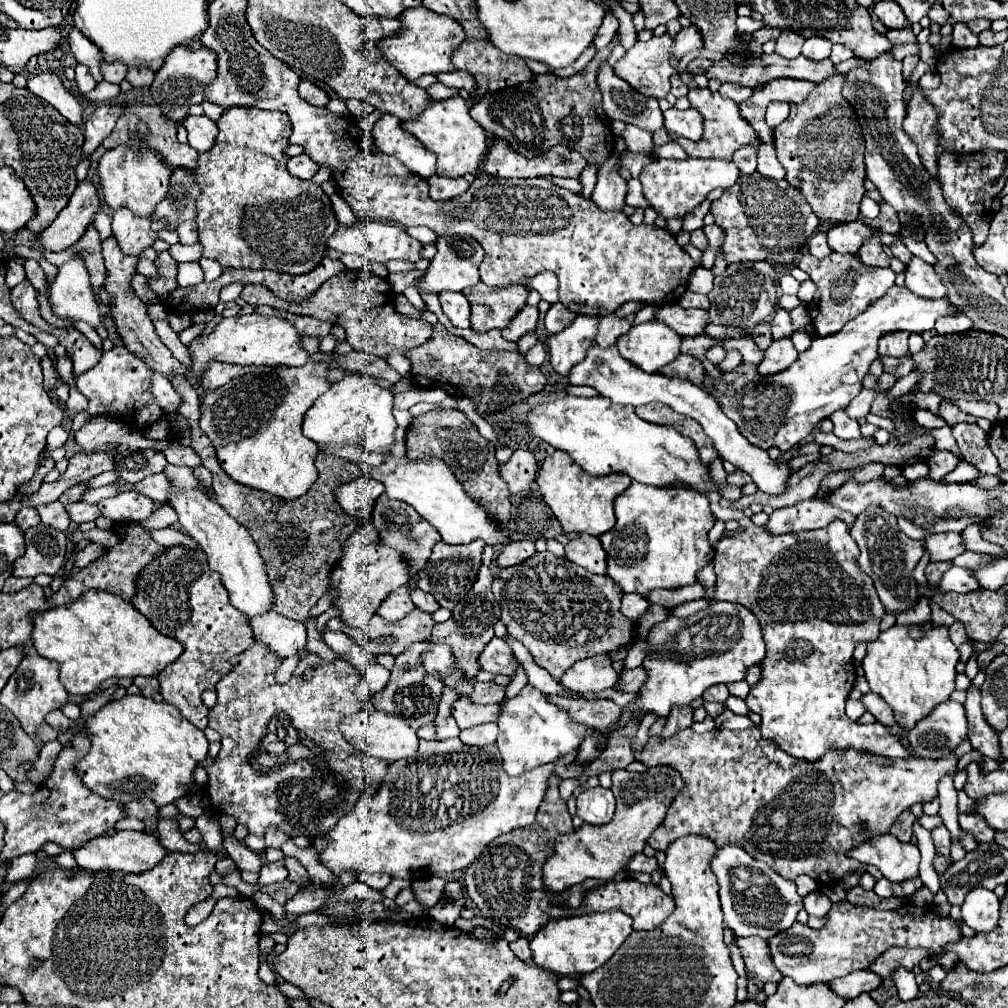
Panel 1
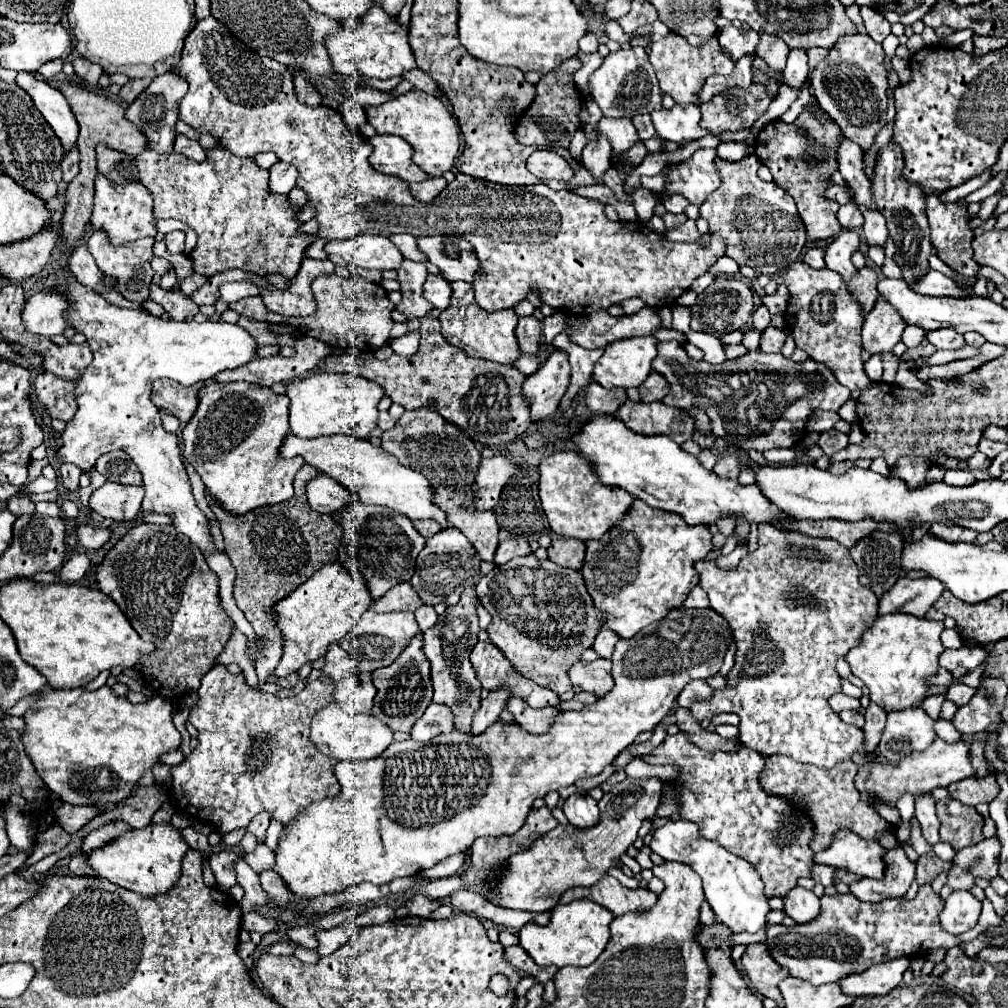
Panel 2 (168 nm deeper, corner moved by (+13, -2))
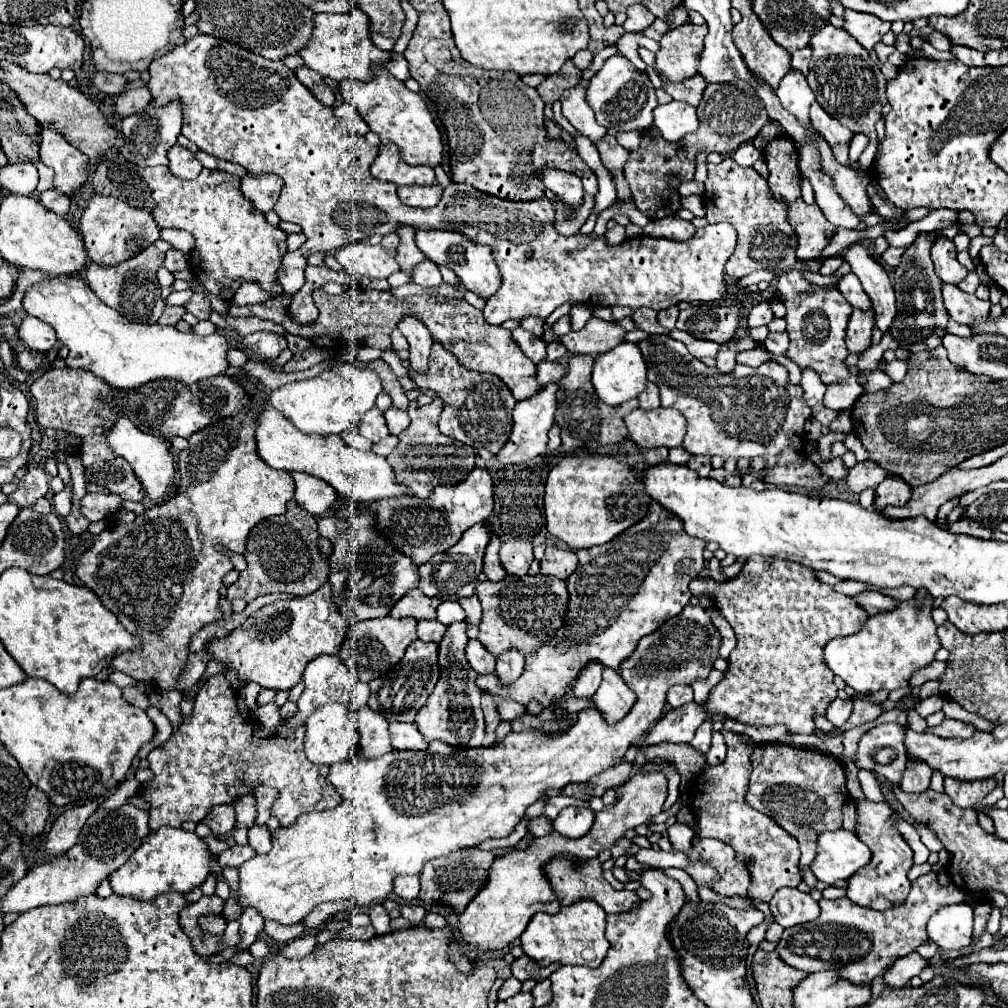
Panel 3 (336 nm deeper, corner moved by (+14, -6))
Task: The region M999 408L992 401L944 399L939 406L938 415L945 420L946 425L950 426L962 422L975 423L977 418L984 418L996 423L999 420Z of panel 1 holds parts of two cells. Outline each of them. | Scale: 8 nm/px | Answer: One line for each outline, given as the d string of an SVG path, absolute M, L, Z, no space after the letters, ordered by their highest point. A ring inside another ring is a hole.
M944 399L941 401L938 411L939 417L947 423L946 425L952 426L958 423L975 423L976 419L971 415L964 413L954 404L954 400Z
M959 399L954 401L954 404L959 408L959 410L971 415L975 419L984 418L993 423L996 423L997 420L999 420L1000 407L992 401L979 401L978 399L967 401Z

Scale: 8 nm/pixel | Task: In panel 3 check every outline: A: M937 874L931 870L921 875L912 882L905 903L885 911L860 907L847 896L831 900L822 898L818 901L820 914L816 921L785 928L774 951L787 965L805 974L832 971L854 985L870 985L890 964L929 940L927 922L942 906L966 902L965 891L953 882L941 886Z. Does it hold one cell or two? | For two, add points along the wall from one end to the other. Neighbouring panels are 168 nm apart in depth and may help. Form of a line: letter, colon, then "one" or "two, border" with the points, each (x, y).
A: one

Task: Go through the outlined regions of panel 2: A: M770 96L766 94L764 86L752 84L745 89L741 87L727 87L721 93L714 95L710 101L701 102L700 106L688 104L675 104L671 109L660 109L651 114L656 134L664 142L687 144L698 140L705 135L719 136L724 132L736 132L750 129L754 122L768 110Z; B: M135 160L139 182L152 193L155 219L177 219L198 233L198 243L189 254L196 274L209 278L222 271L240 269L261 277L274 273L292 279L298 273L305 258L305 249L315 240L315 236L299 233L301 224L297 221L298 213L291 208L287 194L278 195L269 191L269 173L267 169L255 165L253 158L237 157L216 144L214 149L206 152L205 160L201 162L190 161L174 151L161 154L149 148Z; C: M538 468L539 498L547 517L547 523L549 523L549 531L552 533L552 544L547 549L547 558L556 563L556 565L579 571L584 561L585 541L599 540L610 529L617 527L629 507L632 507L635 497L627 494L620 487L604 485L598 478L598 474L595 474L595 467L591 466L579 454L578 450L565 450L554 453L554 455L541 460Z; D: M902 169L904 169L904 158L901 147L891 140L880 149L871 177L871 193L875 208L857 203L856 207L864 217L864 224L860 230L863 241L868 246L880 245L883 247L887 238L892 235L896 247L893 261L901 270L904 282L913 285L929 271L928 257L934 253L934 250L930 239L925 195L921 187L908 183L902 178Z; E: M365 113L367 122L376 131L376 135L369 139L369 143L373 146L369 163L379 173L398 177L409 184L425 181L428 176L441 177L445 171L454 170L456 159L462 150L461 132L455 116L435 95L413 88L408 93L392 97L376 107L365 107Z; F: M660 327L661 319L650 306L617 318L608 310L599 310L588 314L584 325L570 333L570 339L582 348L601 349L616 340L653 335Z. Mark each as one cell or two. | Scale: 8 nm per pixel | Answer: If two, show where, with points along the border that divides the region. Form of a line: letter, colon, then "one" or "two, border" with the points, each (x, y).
A: two, border (700, 106), (700, 119), (698, 122), (709, 133)
B: one
C: two, border (552, 535), (578, 538), (584, 542)
D: two, border (875, 208), (885, 219), (887, 230), (891, 234)
E: two, border (376, 134), (389, 133), (400, 136), (411, 147), (411, 158), (428, 175)
F: one

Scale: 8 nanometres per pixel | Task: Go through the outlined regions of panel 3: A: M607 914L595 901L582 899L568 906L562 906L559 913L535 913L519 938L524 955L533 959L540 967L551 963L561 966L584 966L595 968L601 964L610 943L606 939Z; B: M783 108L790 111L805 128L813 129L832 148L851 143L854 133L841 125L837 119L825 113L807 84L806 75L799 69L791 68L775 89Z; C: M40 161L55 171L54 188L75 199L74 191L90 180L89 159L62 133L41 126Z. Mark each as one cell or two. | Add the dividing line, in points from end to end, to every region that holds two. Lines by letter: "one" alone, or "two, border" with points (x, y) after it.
A: one
B: two, border (815, 101), (809, 106), (808, 110), (812, 128)
C: one

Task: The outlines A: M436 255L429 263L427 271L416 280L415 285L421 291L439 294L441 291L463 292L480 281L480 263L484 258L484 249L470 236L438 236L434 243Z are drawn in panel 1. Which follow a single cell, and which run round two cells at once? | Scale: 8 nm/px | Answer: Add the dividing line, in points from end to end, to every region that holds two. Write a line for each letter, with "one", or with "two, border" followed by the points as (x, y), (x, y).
A: one

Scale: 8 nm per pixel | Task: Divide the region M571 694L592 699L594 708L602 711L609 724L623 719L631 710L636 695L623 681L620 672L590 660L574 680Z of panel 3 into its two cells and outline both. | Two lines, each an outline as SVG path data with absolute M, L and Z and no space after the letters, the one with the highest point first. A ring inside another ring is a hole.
M593 660L587 662L580 674L576 677L576 680L574 680L575 686L571 694L577 698L592 699L601 683L603 668L604 665L600 662L594 662Z
M604 666L601 683L592 698L594 708L602 711L604 719L612 724L623 719L635 701L636 695L623 681L620 672Z

